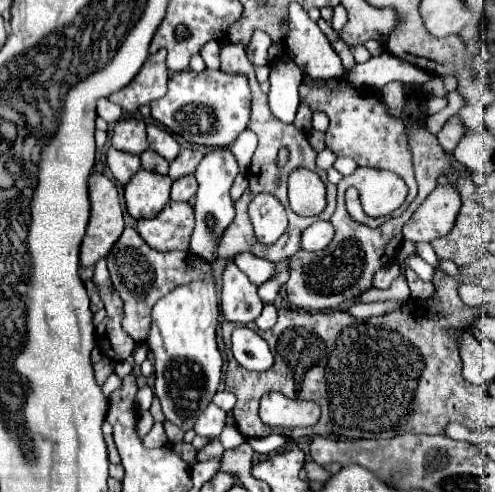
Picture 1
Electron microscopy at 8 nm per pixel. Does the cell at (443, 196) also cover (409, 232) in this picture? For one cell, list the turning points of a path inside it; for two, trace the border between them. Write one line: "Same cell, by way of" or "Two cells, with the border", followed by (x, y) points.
Same cell, by way of (429, 215)

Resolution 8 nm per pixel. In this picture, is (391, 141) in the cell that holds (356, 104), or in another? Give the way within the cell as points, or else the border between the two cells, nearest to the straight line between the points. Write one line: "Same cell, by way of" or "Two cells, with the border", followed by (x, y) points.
Same cell, by way of (362, 107), (362, 126), (387, 145)

